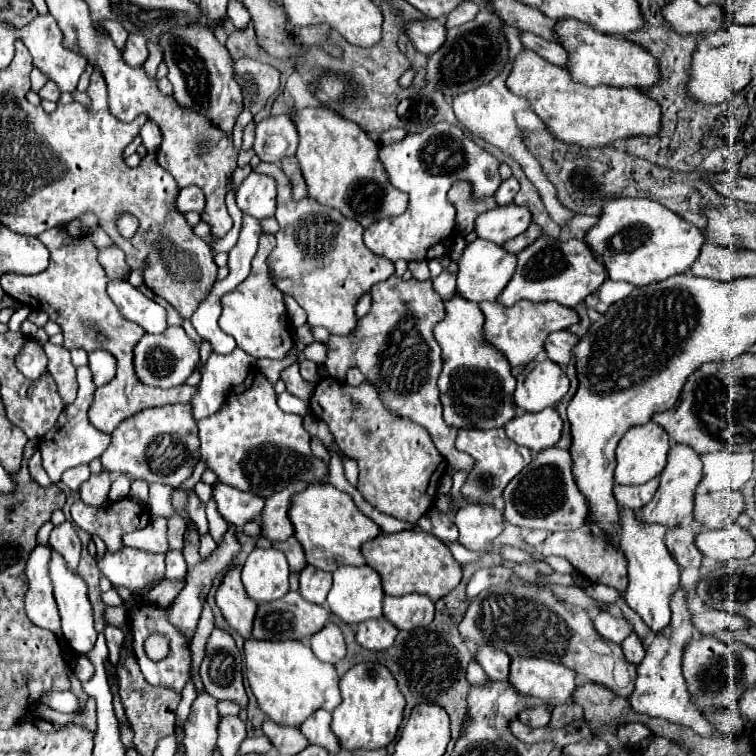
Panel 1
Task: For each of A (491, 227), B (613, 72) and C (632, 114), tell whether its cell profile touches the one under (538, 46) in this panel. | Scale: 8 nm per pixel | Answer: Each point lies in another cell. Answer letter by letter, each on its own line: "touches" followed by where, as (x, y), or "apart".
A: apart
B: touches (564, 51)
C: touches (543, 58)

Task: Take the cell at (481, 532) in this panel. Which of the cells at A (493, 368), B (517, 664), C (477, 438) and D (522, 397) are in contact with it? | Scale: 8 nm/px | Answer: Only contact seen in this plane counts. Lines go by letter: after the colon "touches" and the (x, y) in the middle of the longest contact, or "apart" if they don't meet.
A: apart
B: apart
C: touches (477, 504)
D: apart

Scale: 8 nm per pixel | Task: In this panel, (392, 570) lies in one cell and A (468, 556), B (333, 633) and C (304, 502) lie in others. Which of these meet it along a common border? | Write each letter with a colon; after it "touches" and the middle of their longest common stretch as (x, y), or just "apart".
A: touches (451, 554)
B: apart
C: touches (363, 544)

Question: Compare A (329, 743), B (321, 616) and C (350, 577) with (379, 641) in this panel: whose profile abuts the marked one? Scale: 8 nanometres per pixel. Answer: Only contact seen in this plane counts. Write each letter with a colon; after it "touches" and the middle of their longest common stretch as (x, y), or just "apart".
A: apart
B: apart
C: touches (368, 619)

